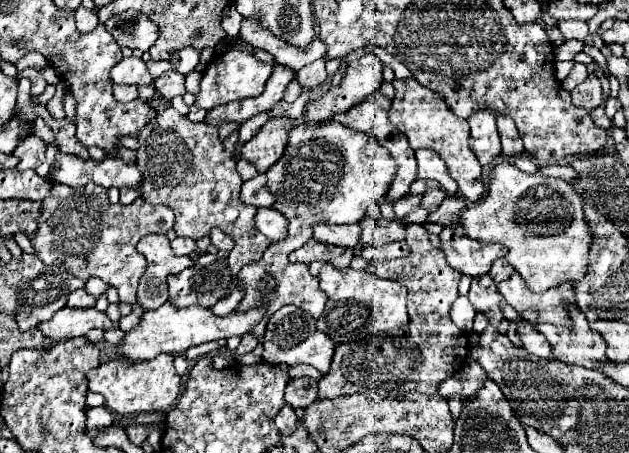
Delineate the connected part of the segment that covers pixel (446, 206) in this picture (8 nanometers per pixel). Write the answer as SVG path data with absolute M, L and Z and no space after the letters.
M455 196L446 197L441 204L441 208L431 214L429 222L437 222L441 226L456 226L456 234L463 236L465 235L465 231L459 224L459 215L460 211L466 208L467 206L461 198L455 198Z

